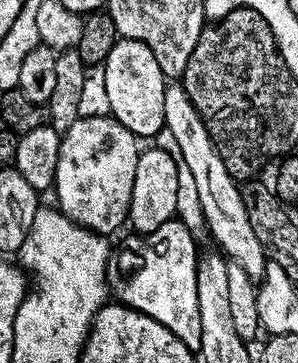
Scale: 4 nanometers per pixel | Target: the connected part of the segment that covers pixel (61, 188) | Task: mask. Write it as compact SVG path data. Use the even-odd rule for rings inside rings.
M111 115L76 119L60 136L54 184L59 210L78 225L105 237L125 226L130 189L134 189L134 169L138 169L141 152L136 143L138 137Z

